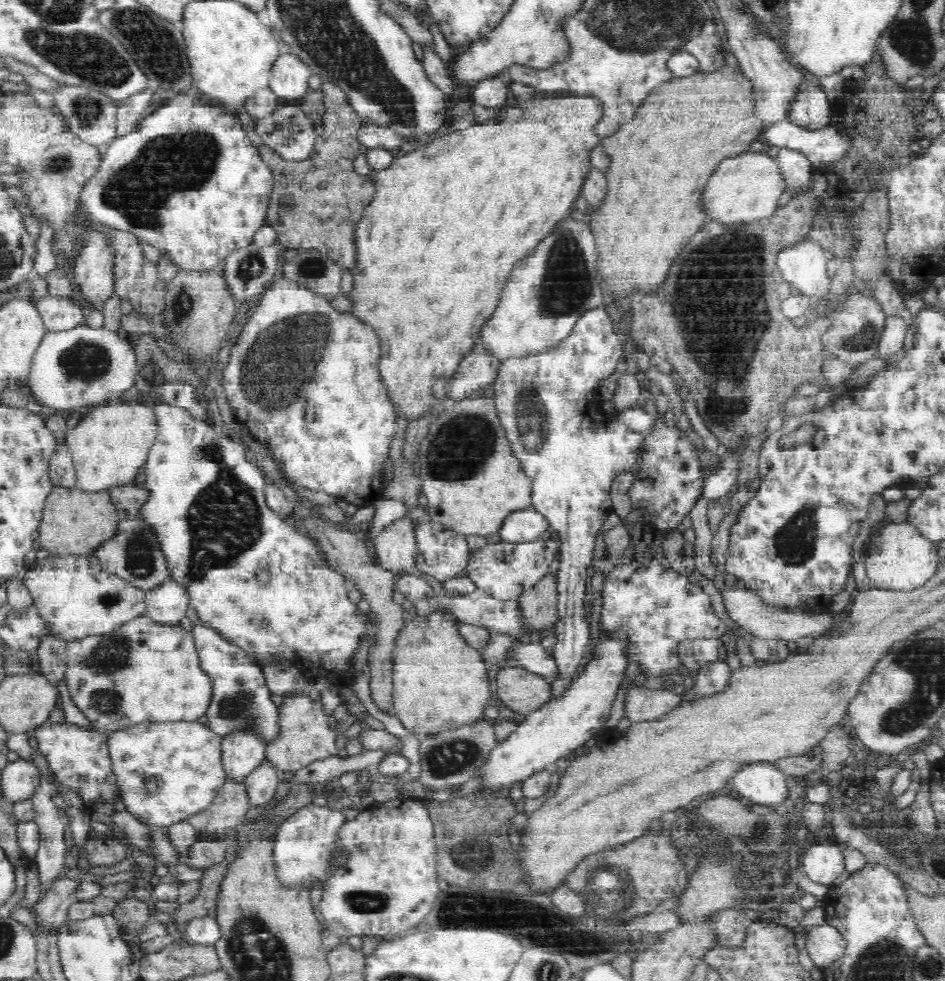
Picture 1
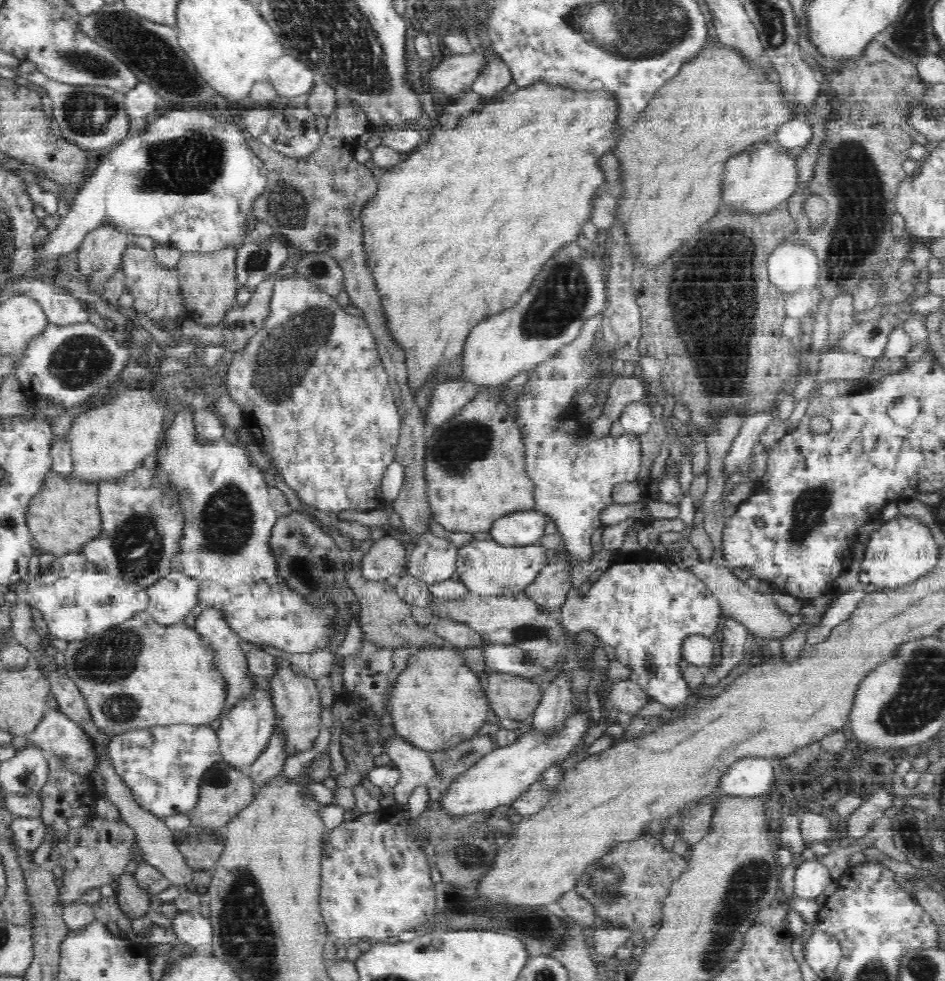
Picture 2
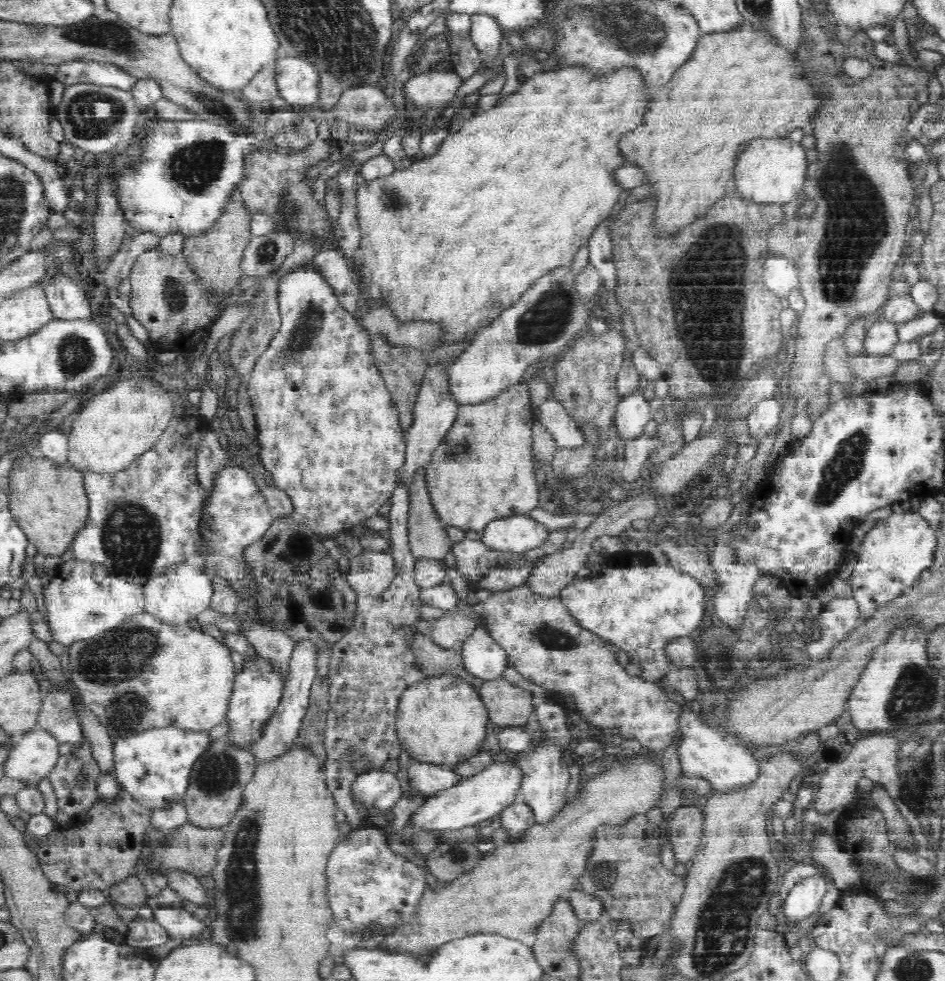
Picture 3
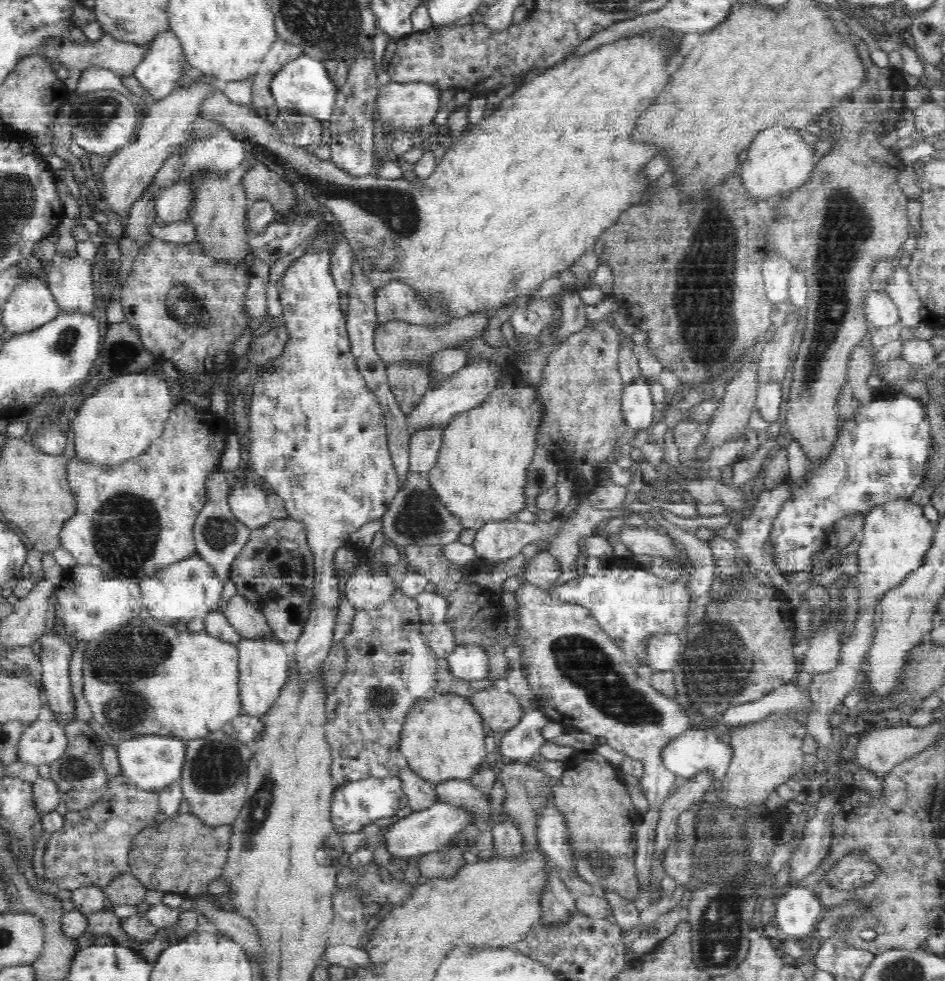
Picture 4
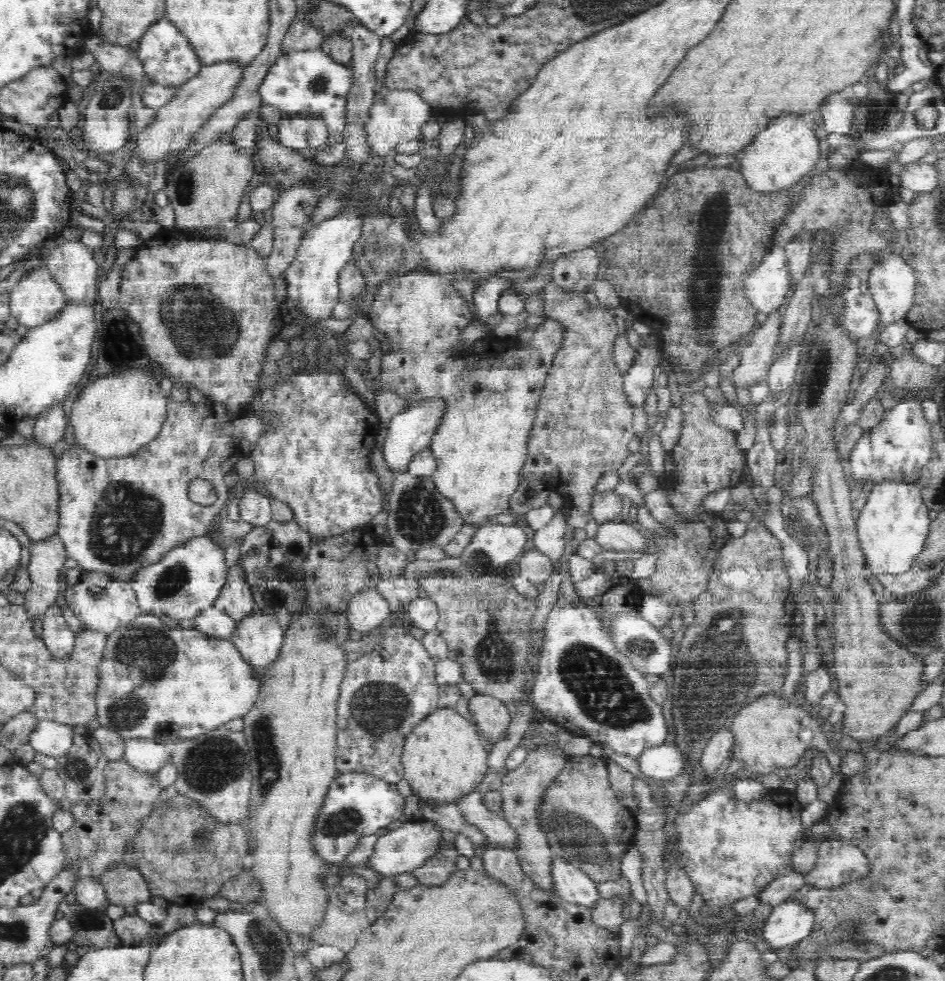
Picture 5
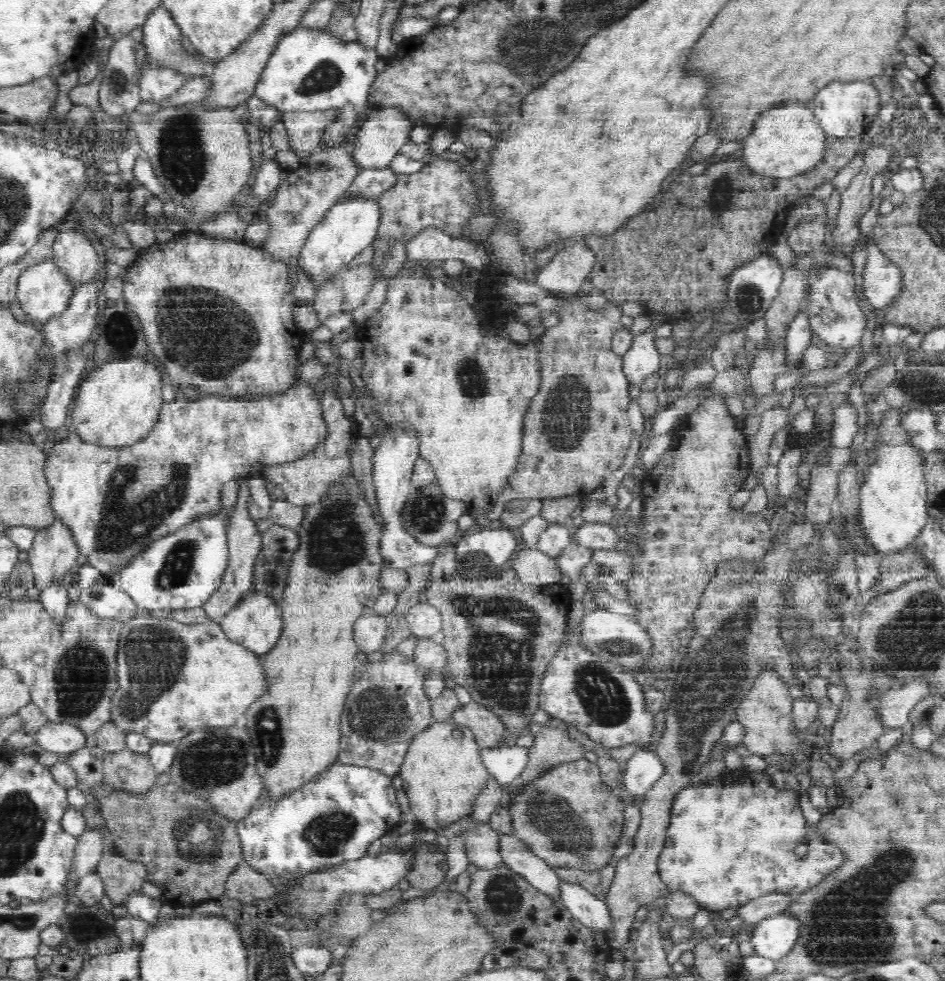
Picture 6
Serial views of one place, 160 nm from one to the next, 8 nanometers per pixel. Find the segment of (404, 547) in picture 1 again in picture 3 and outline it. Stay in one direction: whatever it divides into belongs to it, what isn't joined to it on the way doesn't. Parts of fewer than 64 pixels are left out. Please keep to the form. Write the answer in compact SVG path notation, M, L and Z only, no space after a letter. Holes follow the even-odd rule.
M363 550L349 559L349 565L348 581L358 592L382 592L398 574L390 550Z

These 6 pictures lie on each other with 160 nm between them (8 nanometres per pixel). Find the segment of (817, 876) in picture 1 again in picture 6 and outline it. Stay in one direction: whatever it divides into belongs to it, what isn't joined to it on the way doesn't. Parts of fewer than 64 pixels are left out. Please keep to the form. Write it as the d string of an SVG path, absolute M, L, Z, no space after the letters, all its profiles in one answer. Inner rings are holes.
M785 911L766 917L750 935L756 954L778 961L792 951L802 936L802 921Z

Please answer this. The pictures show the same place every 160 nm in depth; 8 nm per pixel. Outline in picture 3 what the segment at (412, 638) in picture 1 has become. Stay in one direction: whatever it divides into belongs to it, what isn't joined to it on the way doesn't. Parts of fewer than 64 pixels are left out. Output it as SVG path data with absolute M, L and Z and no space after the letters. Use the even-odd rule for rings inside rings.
M452 672L423 674L402 690L395 730L401 747L416 760L449 766L478 752L490 720L486 705L465 677Z

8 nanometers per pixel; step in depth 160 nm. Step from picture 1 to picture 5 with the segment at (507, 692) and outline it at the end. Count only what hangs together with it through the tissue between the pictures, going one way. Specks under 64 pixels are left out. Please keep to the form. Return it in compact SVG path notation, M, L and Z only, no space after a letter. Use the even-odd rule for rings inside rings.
M476 693L473 697L470 697L468 712L473 715L480 728L480 734L483 733L487 739L494 743L507 732L512 720L510 710L506 707L505 701L500 700L496 696L490 696L489 694Z

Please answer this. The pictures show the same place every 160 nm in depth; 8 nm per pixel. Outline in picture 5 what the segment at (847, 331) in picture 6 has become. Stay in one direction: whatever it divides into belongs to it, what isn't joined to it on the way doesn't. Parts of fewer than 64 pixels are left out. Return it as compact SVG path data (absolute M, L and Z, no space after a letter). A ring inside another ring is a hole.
M854 277L845 292L845 327L856 338L865 337L872 341L882 328L882 314L868 289L868 283Z

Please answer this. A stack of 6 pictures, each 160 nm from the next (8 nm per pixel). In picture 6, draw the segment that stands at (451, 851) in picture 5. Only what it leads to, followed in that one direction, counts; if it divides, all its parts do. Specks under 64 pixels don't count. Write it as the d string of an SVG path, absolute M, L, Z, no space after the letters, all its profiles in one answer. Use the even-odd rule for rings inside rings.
M421 829L415 834L417 862L405 879L416 889L432 890L447 878L448 857L438 843L438 835L440 832L432 829Z

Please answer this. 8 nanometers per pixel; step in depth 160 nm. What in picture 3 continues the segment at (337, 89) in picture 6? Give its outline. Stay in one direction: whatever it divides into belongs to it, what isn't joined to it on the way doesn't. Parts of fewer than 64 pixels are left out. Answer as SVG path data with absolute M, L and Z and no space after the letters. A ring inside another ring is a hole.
M280 54L274 62L274 78L279 96L291 107L318 104L318 76L314 65L302 58Z

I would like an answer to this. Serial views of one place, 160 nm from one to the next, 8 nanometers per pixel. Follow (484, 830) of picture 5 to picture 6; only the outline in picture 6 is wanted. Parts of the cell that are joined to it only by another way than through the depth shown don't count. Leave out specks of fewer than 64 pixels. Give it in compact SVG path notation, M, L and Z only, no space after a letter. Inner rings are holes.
M496 830L496 837L503 864L526 877L530 884L542 892L558 897L558 882L561 878L545 860L533 853L523 838L513 832L499 832L499 830Z

